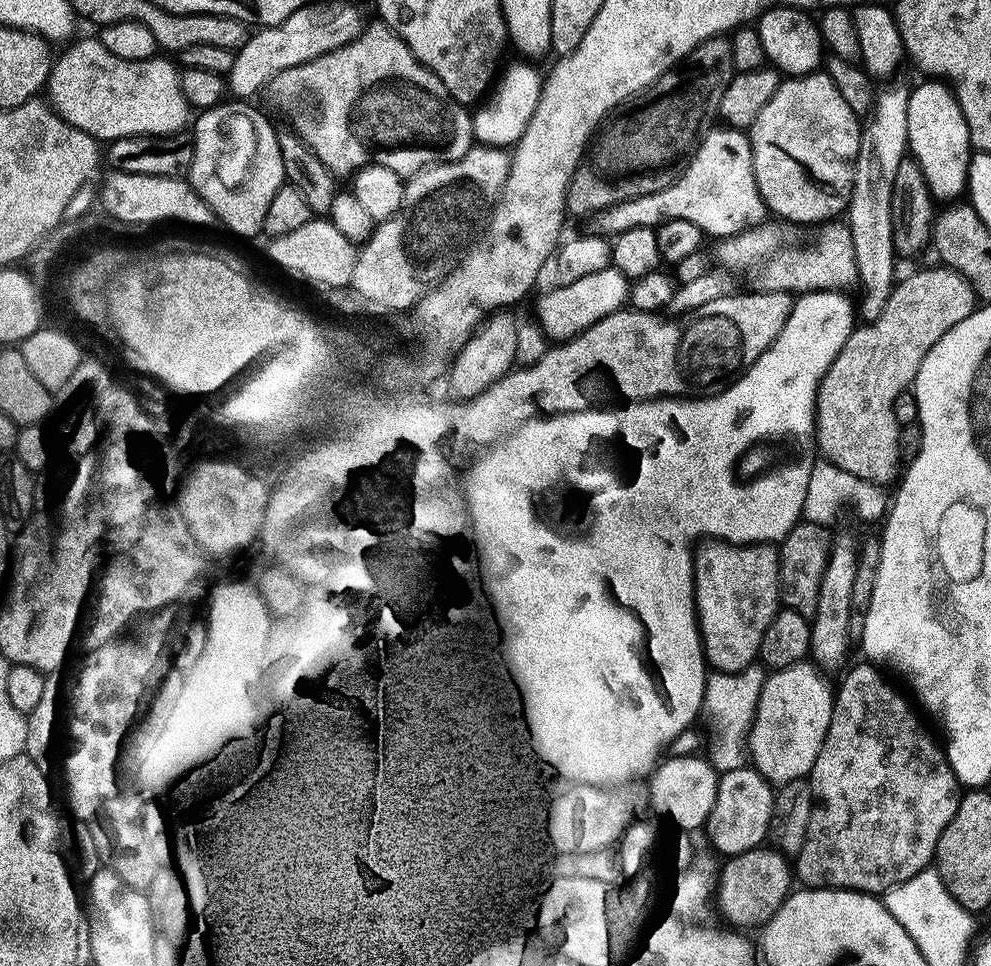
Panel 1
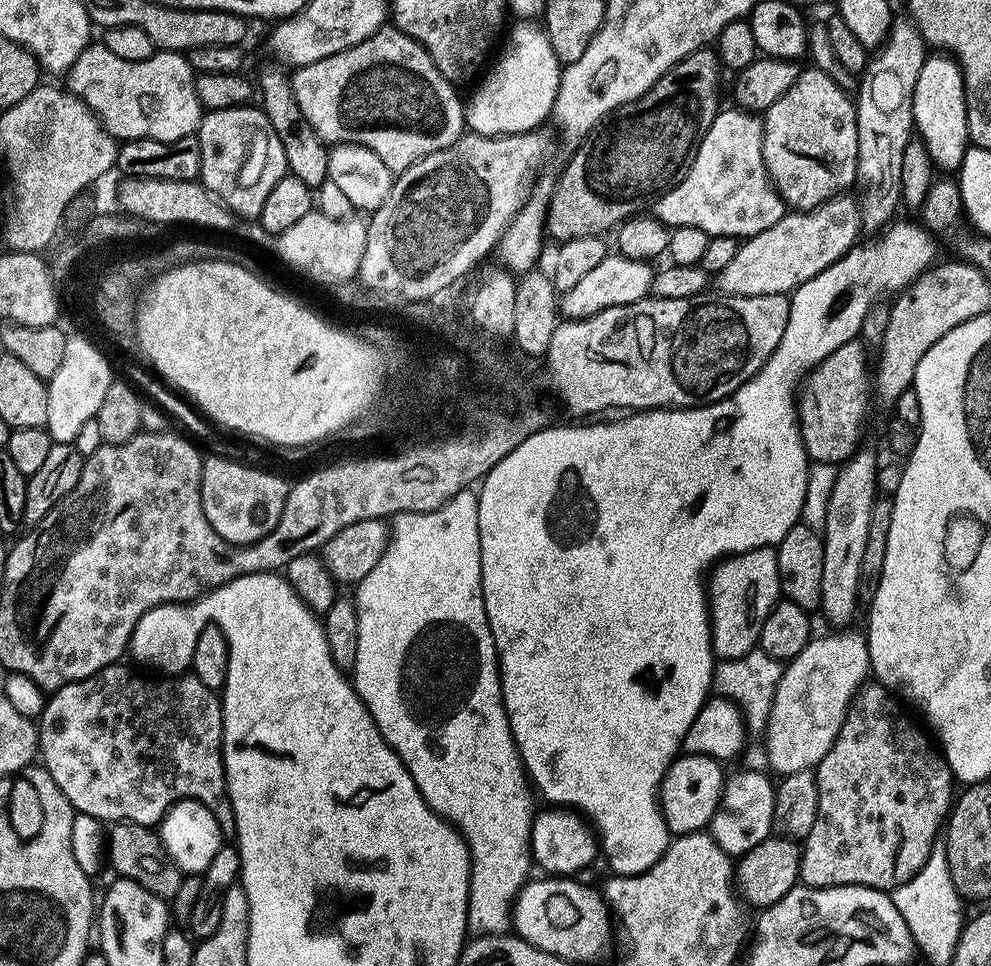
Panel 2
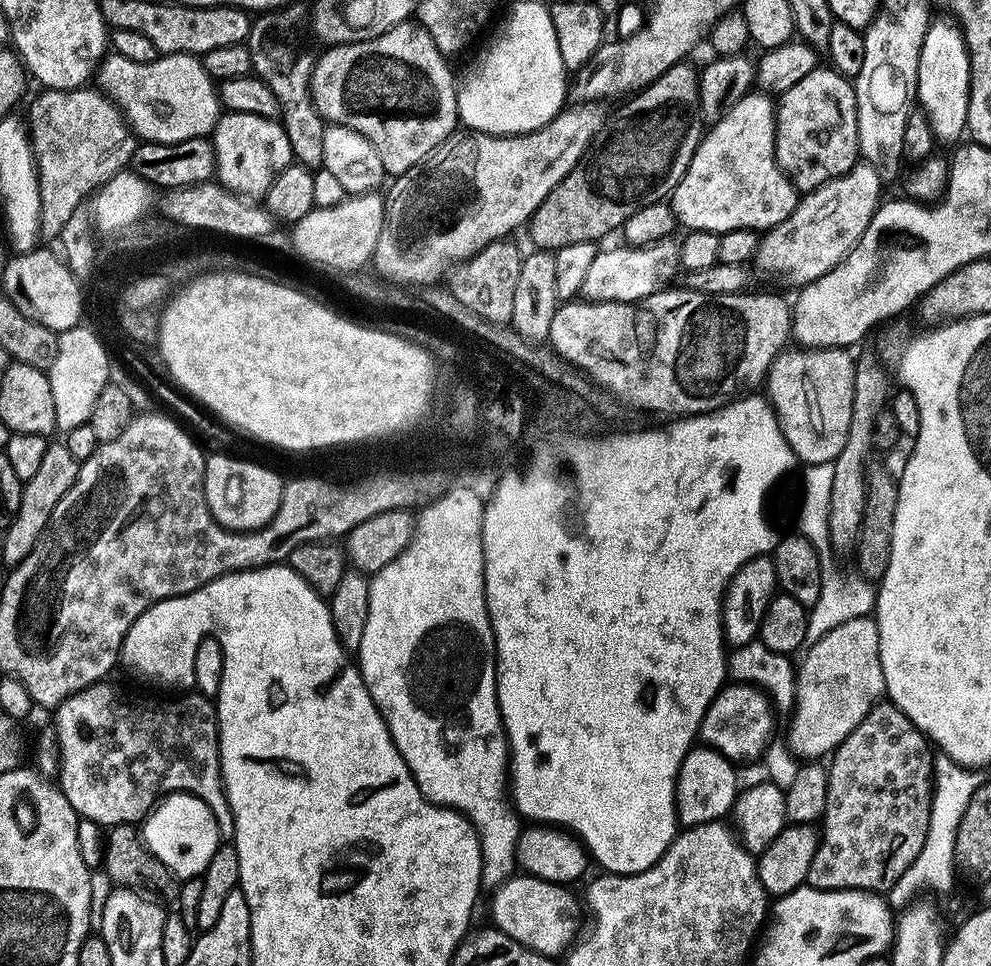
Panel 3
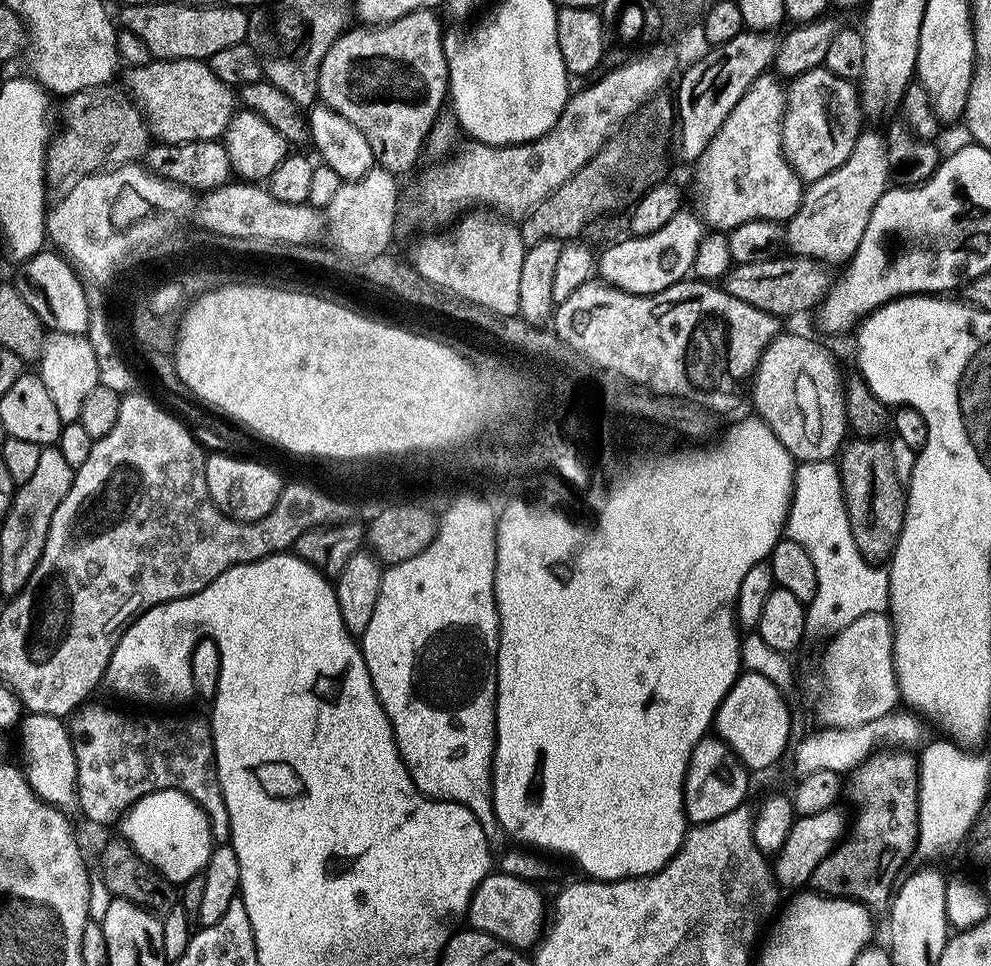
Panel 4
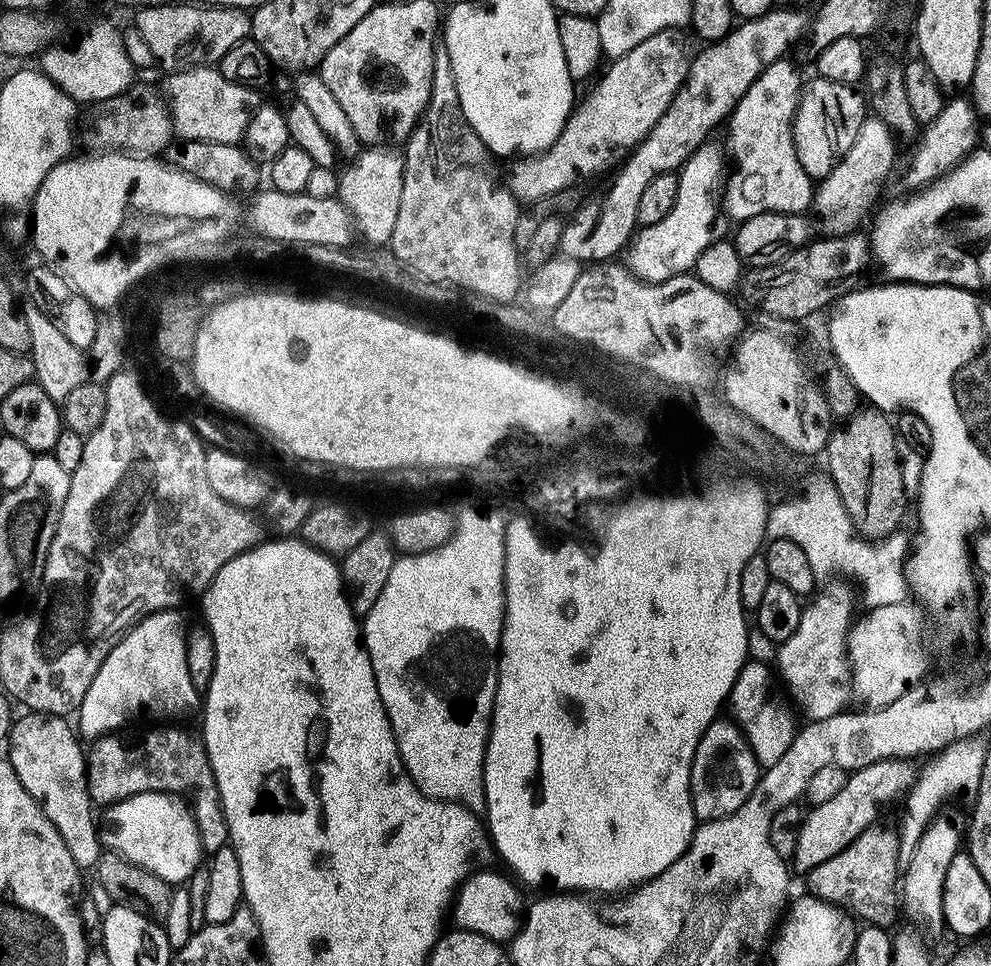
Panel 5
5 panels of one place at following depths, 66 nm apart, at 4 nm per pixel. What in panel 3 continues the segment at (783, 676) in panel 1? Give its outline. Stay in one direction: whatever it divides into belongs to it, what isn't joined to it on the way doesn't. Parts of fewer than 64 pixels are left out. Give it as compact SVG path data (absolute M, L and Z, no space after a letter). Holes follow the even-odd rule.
M871 615L850 618L842 626L834 626L807 652L804 661L798 664L796 705L790 713L792 729L786 734L786 741L795 757L812 762L835 752L865 714L876 707L885 691L878 630Z

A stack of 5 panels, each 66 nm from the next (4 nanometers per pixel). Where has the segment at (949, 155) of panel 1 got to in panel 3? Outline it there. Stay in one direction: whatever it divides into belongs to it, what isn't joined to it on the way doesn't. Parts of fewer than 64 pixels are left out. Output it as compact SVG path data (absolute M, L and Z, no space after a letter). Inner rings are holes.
M951 19L928 25L918 63L917 88L914 96L919 111L930 122L937 141L956 140L968 127L968 95L970 94L970 58L960 25ZM949 20L949 21L948 21Z

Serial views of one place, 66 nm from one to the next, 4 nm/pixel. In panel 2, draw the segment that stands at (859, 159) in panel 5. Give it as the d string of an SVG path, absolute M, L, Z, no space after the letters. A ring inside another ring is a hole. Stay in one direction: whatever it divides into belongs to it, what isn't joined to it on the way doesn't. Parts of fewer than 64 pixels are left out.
M841 194L833 198L833 200L827 200L824 204L819 204L816 208L811 208L809 212L801 212L799 210L789 211L783 216L778 222L774 222L774 226L770 226L770 230L762 230L757 236L747 237L737 247L736 254L734 256L734 262L730 262L726 267L720 272L715 273L714 276L714 288L716 284L717 293L726 296L765 296L766 294L778 294L779 296L791 293L800 284L805 284L810 278L814 278L822 270L826 270L834 262L838 262L843 258L846 253L850 251L851 248L857 243L856 235L861 235L861 225L860 225L860 206L857 197L852 194Z

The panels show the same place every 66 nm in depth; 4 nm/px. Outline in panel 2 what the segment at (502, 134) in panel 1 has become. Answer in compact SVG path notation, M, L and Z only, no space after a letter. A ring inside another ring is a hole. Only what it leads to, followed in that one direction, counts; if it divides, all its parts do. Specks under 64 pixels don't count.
M520 22L512 32L513 44L496 64L496 69L466 100L466 124L480 136L498 136L510 132L531 132L552 115L558 94L562 65L554 54L543 27Z

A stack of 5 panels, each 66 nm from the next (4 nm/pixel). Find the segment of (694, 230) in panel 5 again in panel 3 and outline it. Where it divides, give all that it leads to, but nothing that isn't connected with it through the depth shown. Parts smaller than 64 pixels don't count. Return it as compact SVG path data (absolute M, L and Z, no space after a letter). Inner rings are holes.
M675 239L659 240L641 248L619 246L597 251L594 263L582 282L582 293L590 300L608 300L619 304L634 304L648 295L657 295L681 271L680 245Z

